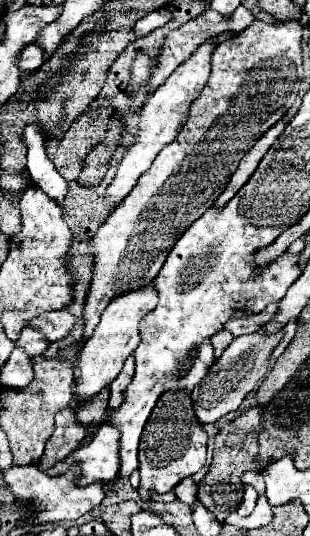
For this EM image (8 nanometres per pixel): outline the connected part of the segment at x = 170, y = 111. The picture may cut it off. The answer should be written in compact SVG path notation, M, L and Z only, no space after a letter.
M208 41L204 45L200 45L200 49L196 49L196 57L188 59L184 65L180 65L180 69L176 69L176 73L172 73L168 77L166 83L160 85L160 89L156 89L144 103L142 111L140 111L140 119L138 119L138 135L136 141L126 149L124 157L118 163L118 171L114 175L114 179L110 181L110 185L106 187L104 199L108 201L110 207L116 207L136 185L138 177L142 173L146 173L154 161L154 157L160 153L160 149L168 143L172 143L178 135L178 131L184 127L186 119L188 119L188 109L190 103L198 97L200 89L206 85L208 81L208 73L210 73L210 57L214 51L216 43Z

